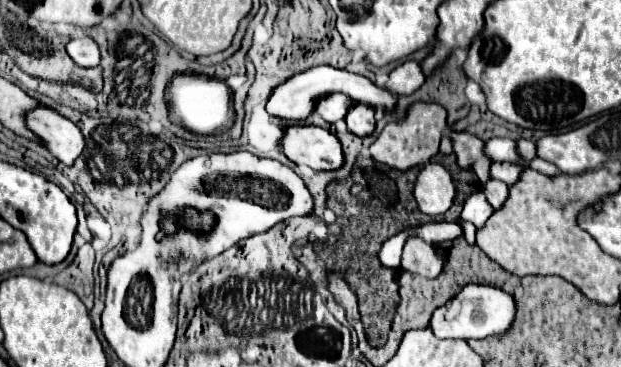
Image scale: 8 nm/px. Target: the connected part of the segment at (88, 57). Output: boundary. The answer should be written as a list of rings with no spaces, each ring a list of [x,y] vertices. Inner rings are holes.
[[[83,37],[83,39],[75,39],[67,43],[67,53],[69,57],[79,65],[79,67],[97,67],[101,61],[101,53],[97,43],[91,37]]]

